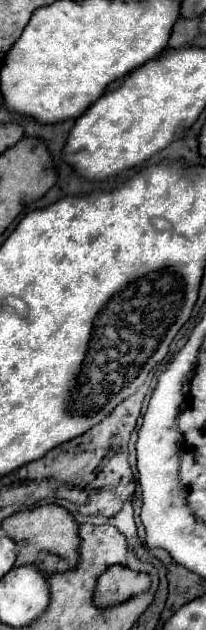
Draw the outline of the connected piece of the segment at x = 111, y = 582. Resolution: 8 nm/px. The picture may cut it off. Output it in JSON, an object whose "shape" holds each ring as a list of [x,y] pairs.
{"shape":[[[111,567],[103,577],[99,579],[101,587],[107,587],[105,591],[95,591],[95,605],[97,607],[111,607],[117,603],[123,603],[129,595],[137,595],[145,591],[151,583],[147,573],[133,571],[129,567]]]}

